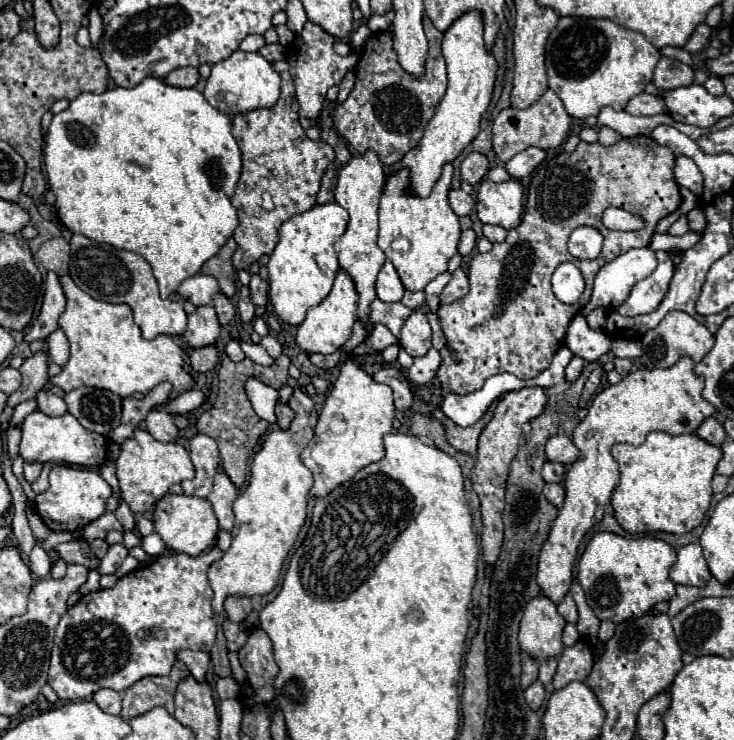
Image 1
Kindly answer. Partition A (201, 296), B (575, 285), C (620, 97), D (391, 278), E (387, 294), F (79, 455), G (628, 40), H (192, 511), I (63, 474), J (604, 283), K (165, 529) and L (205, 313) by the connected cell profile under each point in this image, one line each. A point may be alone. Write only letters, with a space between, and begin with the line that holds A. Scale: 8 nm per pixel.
A
B
C G
D E
F
H K
I
J
L

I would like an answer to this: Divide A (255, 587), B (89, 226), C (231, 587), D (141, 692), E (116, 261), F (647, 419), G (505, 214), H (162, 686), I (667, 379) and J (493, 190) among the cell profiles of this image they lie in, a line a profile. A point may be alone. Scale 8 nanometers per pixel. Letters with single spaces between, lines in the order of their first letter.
A C
B
D H
E
F I
G J

